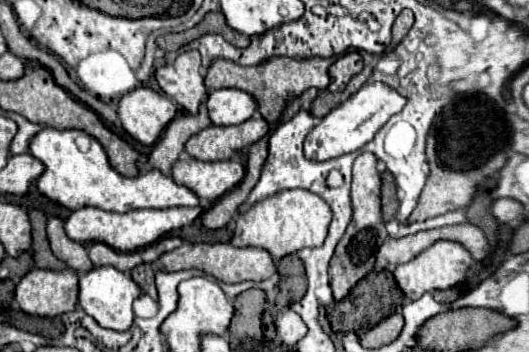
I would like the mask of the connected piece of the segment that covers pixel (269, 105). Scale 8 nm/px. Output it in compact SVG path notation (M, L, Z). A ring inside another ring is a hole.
M274 56L262 64L256 64L256 66L240 66L236 62L230 62L230 60L214 60L212 66L208 68L208 74L204 78L204 84L208 90L216 90L216 88L238 88L238 90L244 90L248 92L256 104L258 104L258 112L262 114L262 118L268 122L268 124L276 124L280 120L280 114L286 106L286 102L290 98L296 98L300 96L306 88L310 86L316 86L318 90L324 90L328 84L330 84L330 78L328 78L328 64L326 64L326 58L288 58L288 56Z

